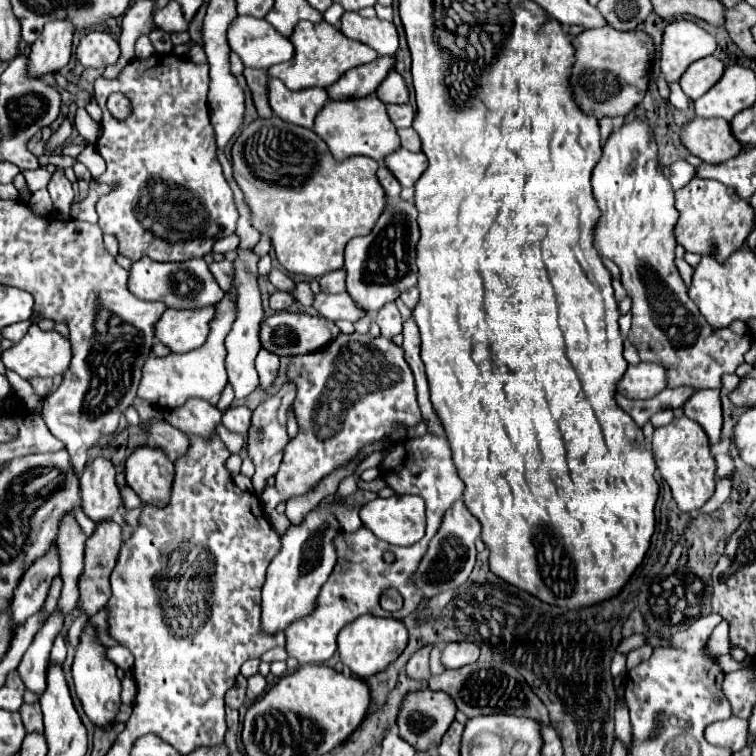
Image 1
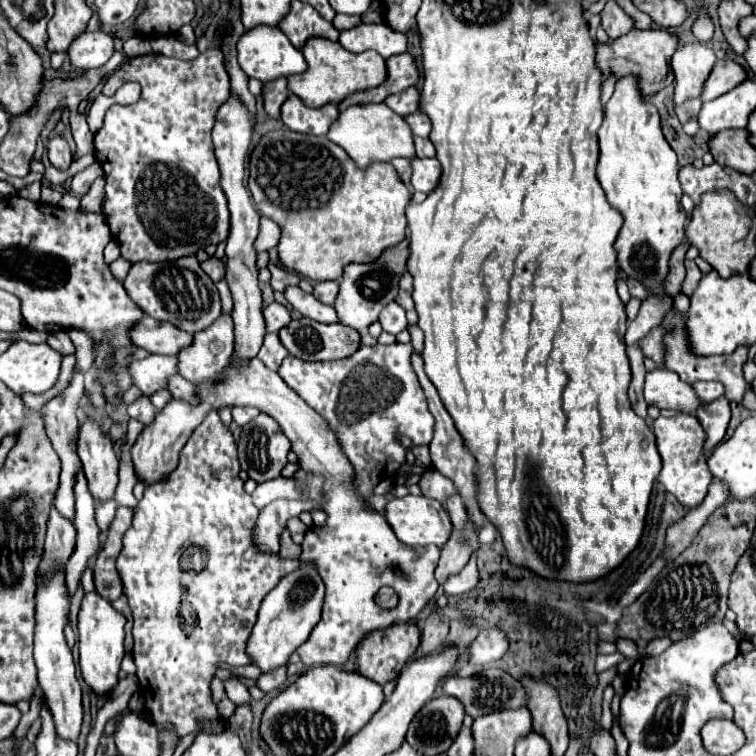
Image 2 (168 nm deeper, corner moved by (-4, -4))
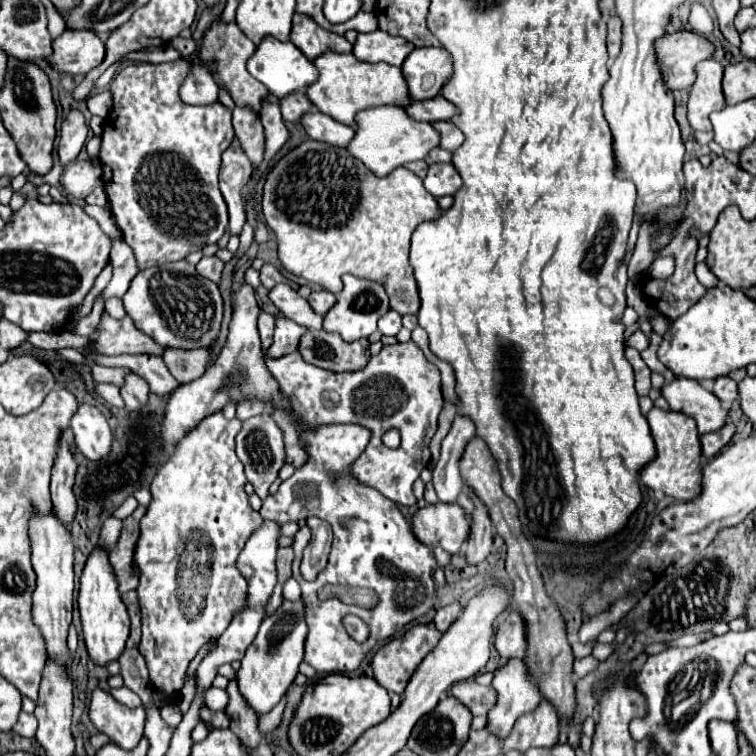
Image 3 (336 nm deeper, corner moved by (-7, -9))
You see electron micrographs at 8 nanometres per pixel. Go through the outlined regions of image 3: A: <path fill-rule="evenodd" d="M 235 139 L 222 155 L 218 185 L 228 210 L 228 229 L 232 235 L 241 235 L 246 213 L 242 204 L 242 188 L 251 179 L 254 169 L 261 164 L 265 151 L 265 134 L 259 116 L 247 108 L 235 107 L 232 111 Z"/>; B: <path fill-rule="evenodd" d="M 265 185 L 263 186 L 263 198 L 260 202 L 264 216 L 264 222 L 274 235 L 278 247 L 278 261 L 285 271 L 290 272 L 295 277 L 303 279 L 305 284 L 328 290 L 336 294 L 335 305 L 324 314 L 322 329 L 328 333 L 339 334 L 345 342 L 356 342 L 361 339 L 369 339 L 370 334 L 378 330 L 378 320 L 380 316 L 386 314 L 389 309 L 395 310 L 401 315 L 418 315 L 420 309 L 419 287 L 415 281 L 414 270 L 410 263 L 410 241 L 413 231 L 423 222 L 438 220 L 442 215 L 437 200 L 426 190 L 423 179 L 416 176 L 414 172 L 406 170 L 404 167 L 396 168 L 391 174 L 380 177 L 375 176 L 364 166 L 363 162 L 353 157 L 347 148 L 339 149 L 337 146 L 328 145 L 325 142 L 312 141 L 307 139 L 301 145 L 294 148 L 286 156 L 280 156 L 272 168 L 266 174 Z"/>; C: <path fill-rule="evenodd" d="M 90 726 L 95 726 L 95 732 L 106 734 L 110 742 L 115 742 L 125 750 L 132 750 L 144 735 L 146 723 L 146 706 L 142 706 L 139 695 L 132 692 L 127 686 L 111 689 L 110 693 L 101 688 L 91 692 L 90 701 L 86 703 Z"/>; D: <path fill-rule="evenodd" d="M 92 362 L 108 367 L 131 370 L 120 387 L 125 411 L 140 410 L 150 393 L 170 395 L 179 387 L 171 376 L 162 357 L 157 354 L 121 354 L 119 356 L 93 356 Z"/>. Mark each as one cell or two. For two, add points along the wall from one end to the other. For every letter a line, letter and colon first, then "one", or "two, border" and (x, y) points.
A: two, border (235, 139), (245, 153), (254, 168)
B: two, border (337, 295), (342, 287), (341, 278), (350, 273), (380, 284), (385, 289), (390, 308)
C: two, border (110, 692), (118, 701), (128, 707), (141, 705)
D: two, border (131, 372), (133, 371), (138, 374), (147, 383), (150, 392)

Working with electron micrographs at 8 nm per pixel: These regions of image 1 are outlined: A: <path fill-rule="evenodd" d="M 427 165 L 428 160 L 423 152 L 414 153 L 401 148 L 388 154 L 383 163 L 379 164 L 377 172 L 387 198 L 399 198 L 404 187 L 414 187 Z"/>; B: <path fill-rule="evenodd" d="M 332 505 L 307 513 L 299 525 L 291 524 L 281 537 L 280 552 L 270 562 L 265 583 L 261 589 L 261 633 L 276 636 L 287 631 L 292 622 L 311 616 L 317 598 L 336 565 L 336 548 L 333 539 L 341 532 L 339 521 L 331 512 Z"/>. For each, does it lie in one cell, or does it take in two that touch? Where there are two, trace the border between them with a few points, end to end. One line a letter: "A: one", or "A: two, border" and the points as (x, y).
A: two, border (383, 161), (383, 164), (403, 187)
B: one

